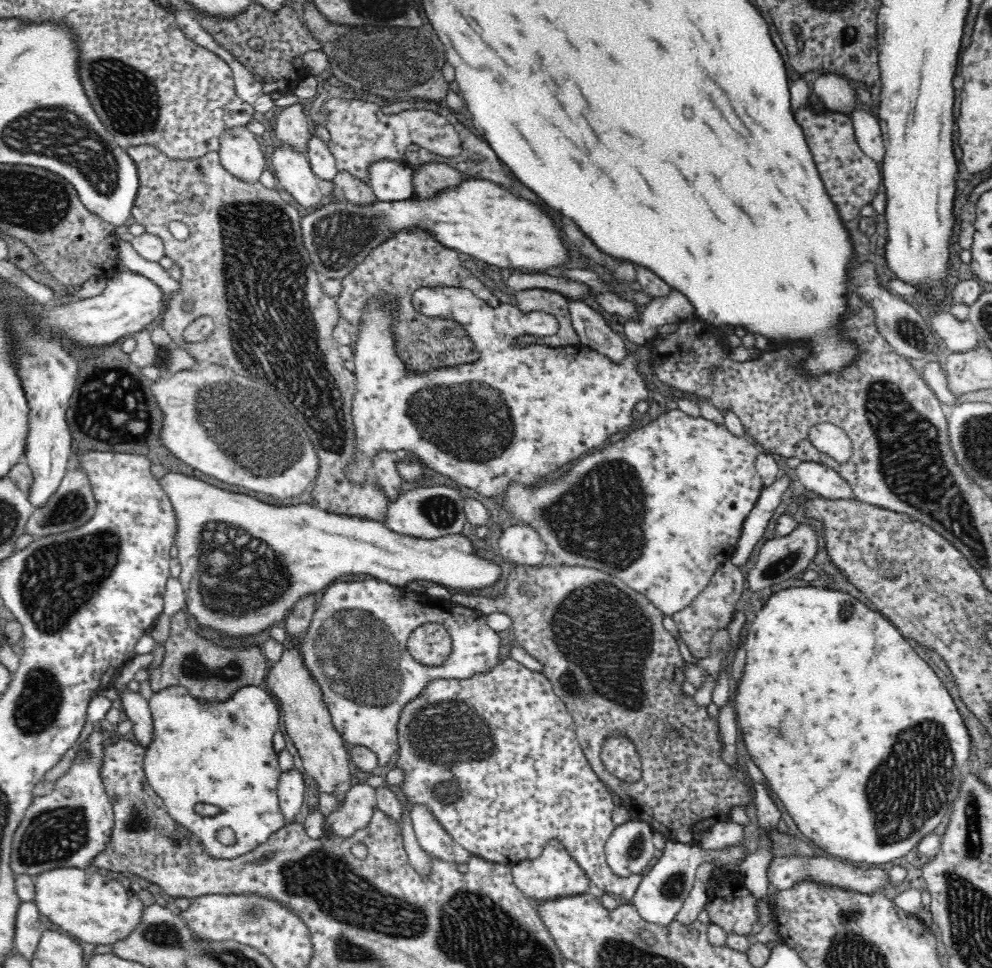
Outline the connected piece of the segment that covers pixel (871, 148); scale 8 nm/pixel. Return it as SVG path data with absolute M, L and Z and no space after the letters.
M859 107L848 111L847 115L853 126L857 145L862 149L862 152L872 160L882 162L885 146L878 118Z

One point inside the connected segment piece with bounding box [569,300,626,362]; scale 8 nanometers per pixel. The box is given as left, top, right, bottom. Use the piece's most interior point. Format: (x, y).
(591, 328)

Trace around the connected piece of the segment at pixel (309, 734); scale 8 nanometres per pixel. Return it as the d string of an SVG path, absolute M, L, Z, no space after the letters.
M299 649L283 651L282 658L269 669L264 686L282 703L286 732L301 756L306 780L314 781L313 786L319 794L329 794L336 798L337 808L342 808L349 788L355 783L350 775L347 745L332 723L318 685L303 667Z

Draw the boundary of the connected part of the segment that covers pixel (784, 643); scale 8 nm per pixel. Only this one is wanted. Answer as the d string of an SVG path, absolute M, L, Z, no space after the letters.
M813 585L787 587L771 594L766 606L756 614L746 638L748 662L734 694L740 732L752 756L752 762L766 774L776 796L784 802L789 815L812 844L848 861L884 864L906 856L924 837L941 828L942 818L948 814L960 790L962 768L968 760L969 736L944 684L890 622L886 622L880 613L868 610L866 605L838 589Z

